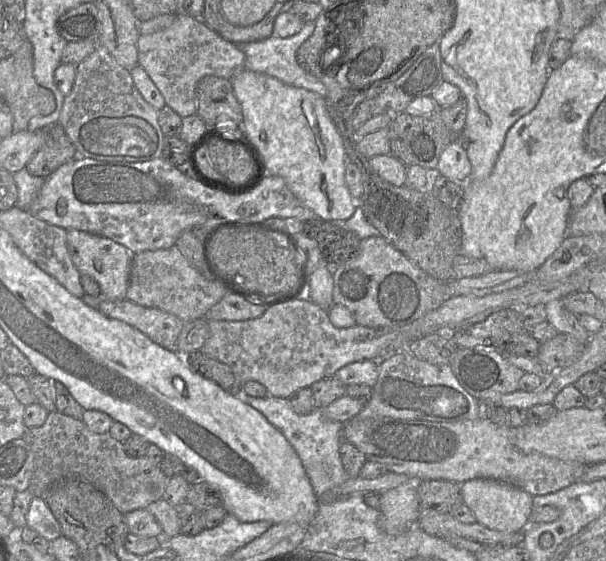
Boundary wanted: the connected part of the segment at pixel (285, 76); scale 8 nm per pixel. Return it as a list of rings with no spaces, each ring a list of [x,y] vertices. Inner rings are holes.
[[[311,21],[304,23],[302,29],[297,34],[288,38],[281,38],[274,34],[264,40],[237,44],[245,54],[244,68],[270,75],[285,84],[304,88],[325,97],[327,94],[325,85],[319,79],[306,72],[296,59],[298,48],[313,34],[314,29],[315,22]]]

